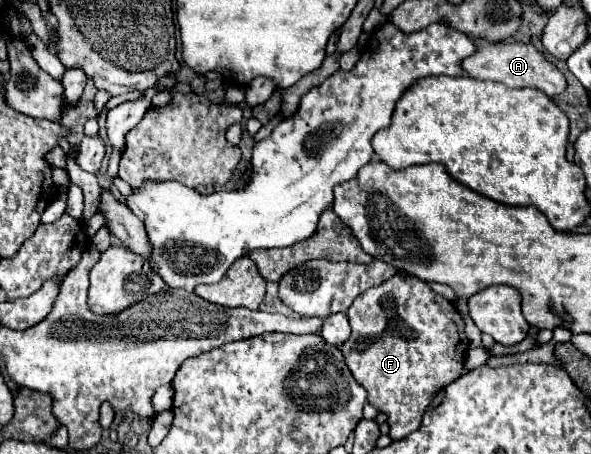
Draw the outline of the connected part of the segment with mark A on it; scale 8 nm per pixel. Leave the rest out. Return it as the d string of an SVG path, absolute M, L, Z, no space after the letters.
M473 39L475 53L463 59L463 71L481 81L495 81L503 83L507 87L533 87L543 91L549 97L555 97L561 93L561 89L567 87L567 81L563 73L549 63L543 53L539 53L533 45L527 43L491 43L487 39Z

